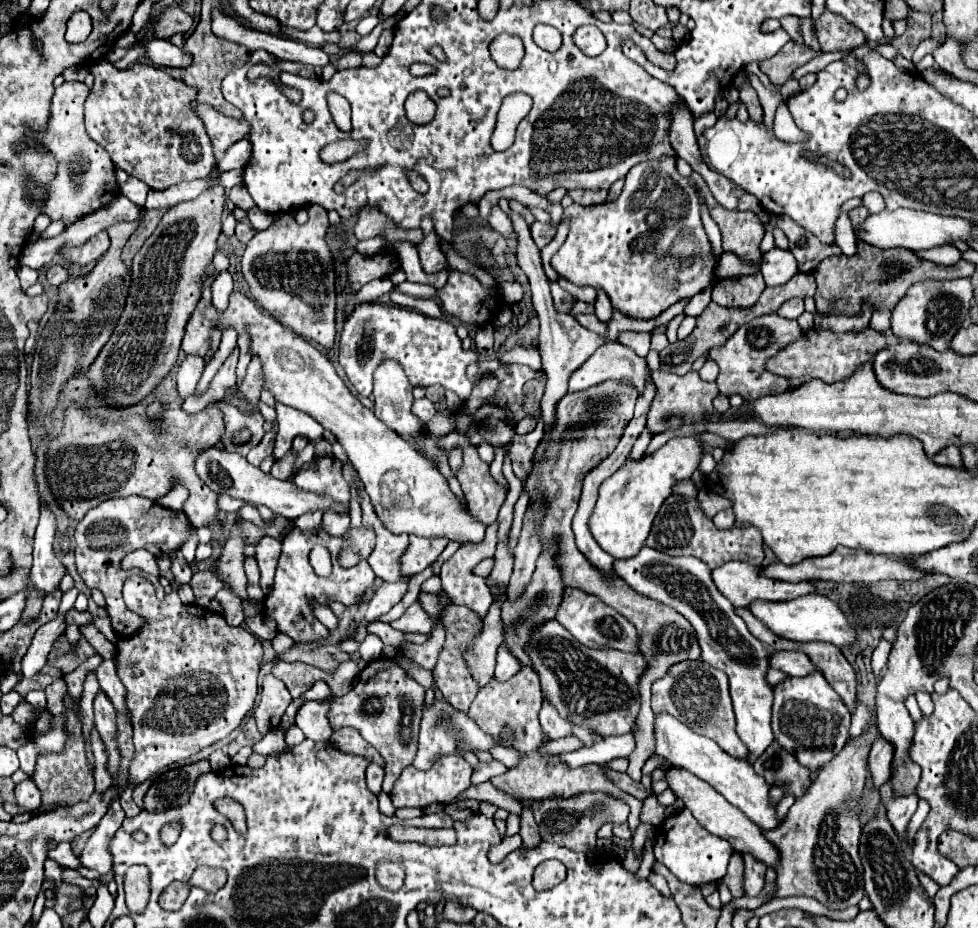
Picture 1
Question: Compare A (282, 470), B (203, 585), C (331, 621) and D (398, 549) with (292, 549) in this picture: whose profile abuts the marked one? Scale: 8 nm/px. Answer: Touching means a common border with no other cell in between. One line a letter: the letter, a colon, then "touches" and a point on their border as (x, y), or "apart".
A: apart
B: apart
C: touches (315, 614)
D: touches (371, 568)

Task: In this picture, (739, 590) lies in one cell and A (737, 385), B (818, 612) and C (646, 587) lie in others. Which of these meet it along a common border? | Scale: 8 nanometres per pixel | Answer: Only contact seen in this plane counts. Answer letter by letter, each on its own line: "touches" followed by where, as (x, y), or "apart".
A: apart
B: touches (780, 600)
C: touches (720, 591)

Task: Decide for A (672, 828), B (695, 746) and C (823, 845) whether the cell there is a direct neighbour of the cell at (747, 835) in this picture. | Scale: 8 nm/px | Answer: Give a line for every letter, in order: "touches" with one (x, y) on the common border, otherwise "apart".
A: touches (707, 829)
B: touches (719, 793)
C: touches (772, 846)

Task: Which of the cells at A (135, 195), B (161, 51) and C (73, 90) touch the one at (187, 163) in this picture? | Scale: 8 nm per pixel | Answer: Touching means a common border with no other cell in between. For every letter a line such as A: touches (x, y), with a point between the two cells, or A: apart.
A: touches (141, 181)
B: touches (158, 66)
C: touches (91, 137)

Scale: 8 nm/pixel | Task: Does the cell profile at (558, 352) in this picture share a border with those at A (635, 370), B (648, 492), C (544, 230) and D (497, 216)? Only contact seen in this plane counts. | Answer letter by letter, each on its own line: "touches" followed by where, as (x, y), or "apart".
A: touches (581, 365)
B: apart
C: touches (533, 238)
D: touches (512, 224)

